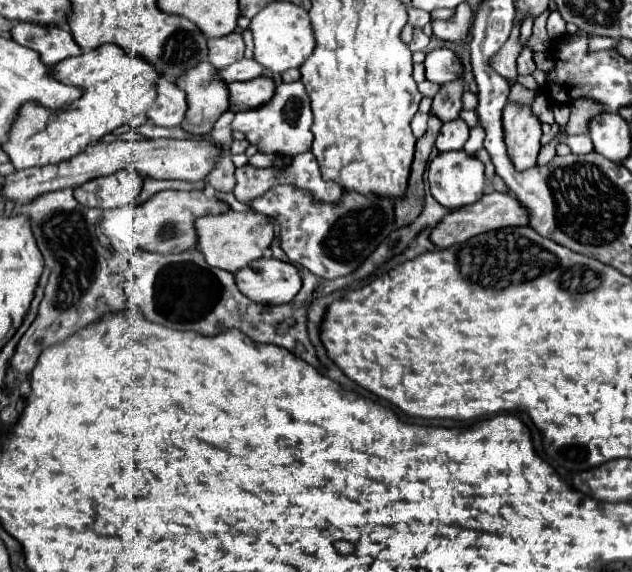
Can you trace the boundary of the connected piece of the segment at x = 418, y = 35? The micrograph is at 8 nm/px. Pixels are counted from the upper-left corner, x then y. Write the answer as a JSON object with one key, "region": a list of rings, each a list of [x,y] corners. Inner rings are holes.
{"region":[[[415,28],[413,40],[411,40],[411,44],[409,44],[409,50],[411,50],[411,52],[419,52],[419,50],[425,50],[425,48],[427,48],[427,44],[429,44],[429,36],[425,36],[425,34],[423,34],[423,30]]]}

